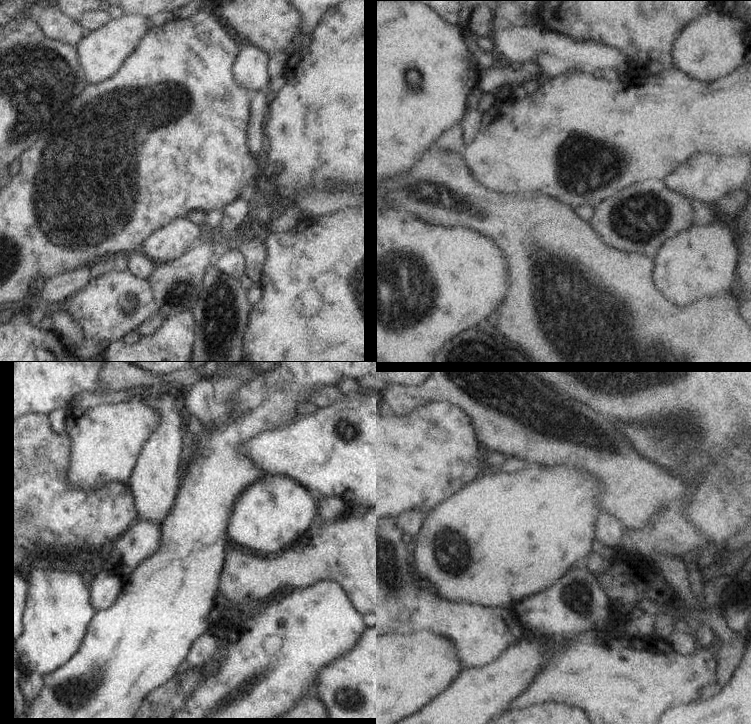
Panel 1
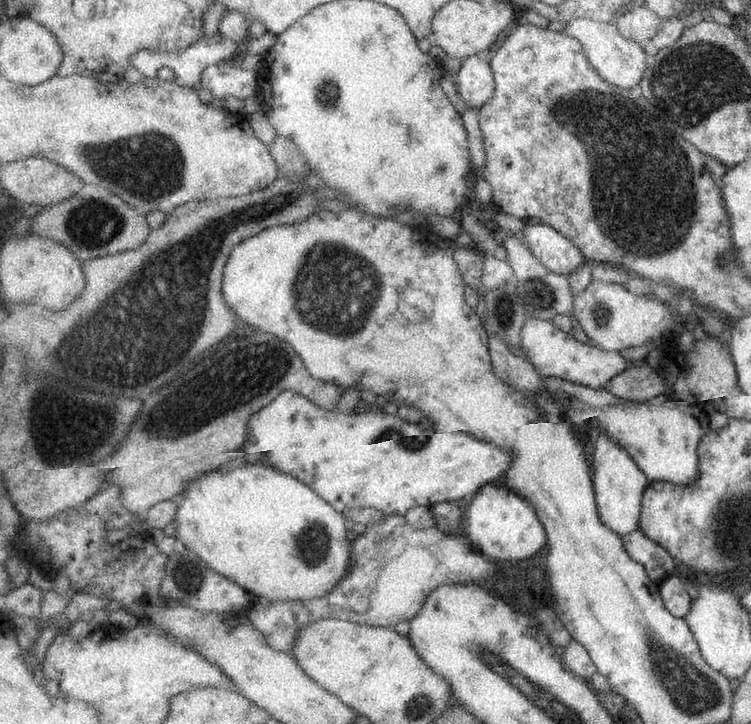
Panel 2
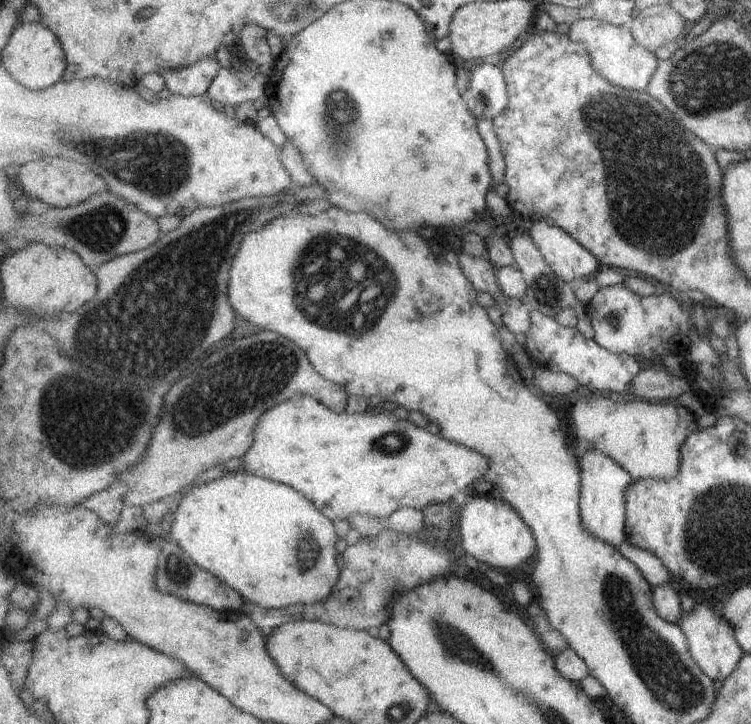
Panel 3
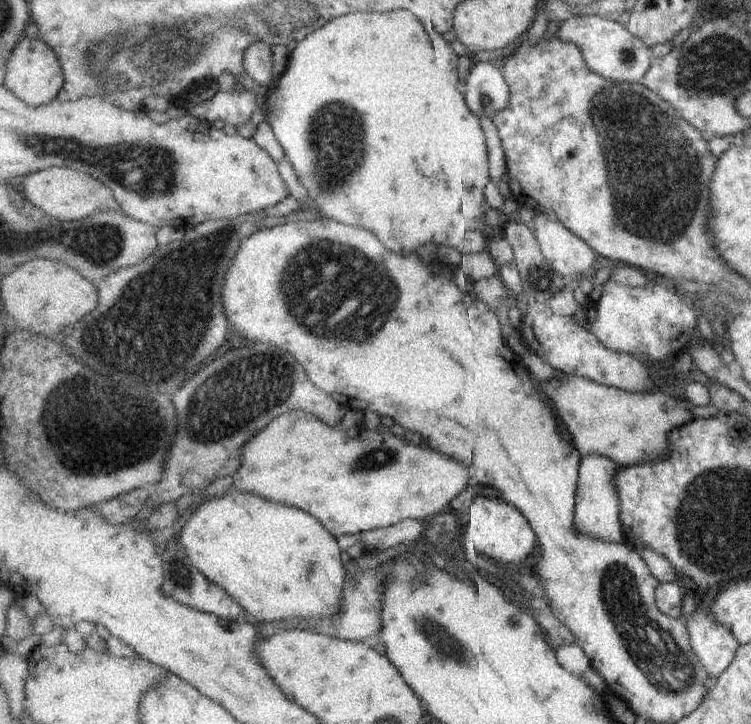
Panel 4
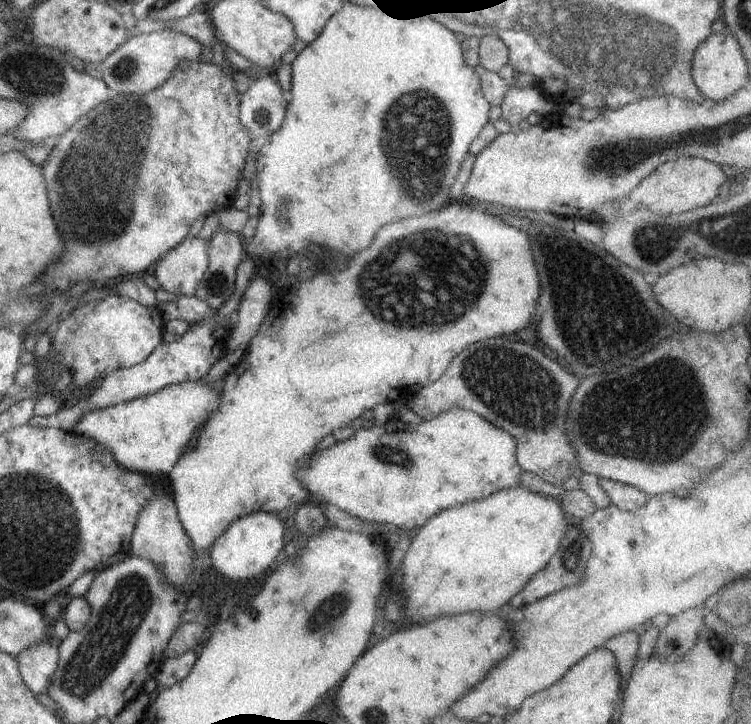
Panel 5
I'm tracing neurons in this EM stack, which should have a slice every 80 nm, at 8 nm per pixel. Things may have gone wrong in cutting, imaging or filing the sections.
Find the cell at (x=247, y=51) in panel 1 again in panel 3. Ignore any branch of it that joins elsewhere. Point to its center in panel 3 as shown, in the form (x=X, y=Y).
(x=489, y=88)

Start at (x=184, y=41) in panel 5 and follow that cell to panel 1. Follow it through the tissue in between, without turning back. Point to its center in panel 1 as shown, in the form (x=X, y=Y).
(x=100, y=52)

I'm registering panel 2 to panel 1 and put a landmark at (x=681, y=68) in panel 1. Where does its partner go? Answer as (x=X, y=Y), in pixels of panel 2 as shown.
(x=57, y=69)

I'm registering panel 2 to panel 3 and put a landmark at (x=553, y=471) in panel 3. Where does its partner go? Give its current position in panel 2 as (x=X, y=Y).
(x=566, y=470)

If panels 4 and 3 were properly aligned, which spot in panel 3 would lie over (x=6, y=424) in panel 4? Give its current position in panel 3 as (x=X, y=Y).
(x=5, y=414)

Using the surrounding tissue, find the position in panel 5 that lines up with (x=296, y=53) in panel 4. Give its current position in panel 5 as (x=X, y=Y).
(x=455, y=43)

